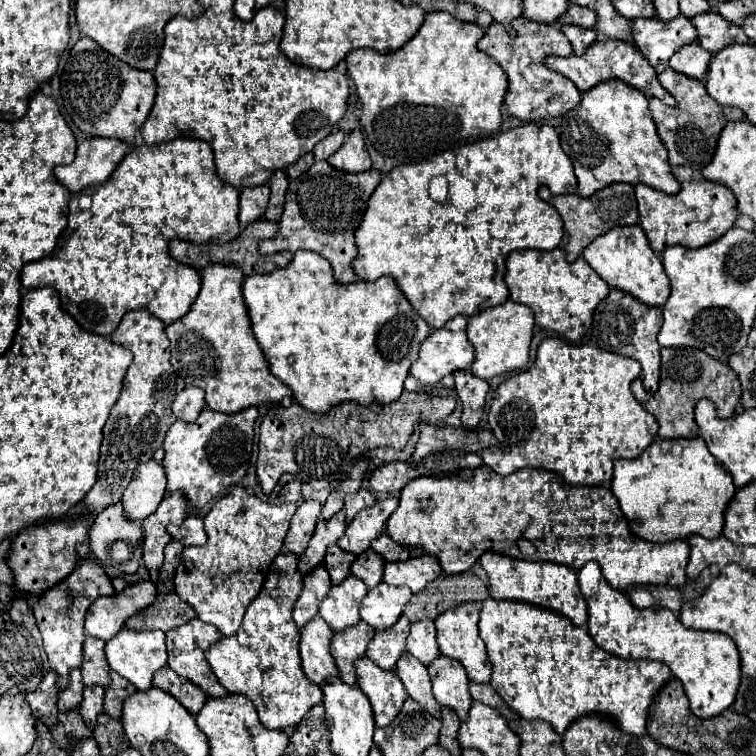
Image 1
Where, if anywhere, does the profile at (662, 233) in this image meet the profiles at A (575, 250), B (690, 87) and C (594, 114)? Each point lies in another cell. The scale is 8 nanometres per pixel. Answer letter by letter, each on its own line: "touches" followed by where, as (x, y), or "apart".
A: touches (637, 205)
B: touches (688, 166)
C: touches (663, 191)

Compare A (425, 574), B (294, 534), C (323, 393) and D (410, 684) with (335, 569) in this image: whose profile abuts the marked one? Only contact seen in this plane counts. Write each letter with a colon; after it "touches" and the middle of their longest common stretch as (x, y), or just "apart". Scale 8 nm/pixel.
A: apart
B: apart
C: apart
D: apart

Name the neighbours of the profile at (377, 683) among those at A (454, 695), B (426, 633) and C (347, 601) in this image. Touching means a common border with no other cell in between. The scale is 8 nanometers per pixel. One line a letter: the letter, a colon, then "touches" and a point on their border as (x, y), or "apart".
A: apart
B: apart
C: apart

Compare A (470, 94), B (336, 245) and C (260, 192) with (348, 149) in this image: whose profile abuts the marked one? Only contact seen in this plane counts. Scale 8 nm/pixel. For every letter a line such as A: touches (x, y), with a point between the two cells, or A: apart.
A: touches (363, 136)
B: touches (346, 171)
C: apart

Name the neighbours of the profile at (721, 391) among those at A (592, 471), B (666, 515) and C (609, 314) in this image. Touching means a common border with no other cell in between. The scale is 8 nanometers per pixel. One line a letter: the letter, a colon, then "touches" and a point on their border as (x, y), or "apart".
A: touches (643, 407)
B: touches (677, 438)
C: touches (659, 376)

